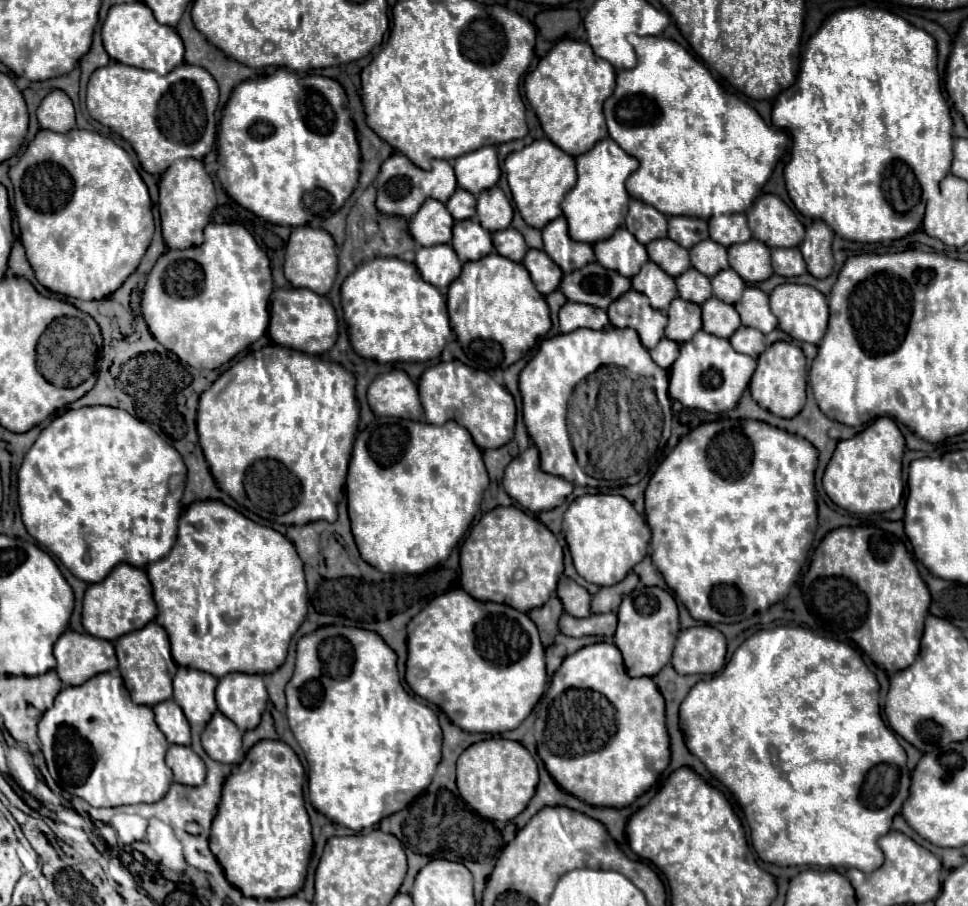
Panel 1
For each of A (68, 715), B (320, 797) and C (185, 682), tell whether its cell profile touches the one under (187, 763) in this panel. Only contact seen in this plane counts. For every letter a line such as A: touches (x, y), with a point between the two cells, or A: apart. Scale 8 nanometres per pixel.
A: touches (168, 765)
B: apart
C: apart

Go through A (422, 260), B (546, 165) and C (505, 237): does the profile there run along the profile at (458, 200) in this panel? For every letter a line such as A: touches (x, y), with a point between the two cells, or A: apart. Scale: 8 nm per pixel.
A: apart
B: apart
C: apart

